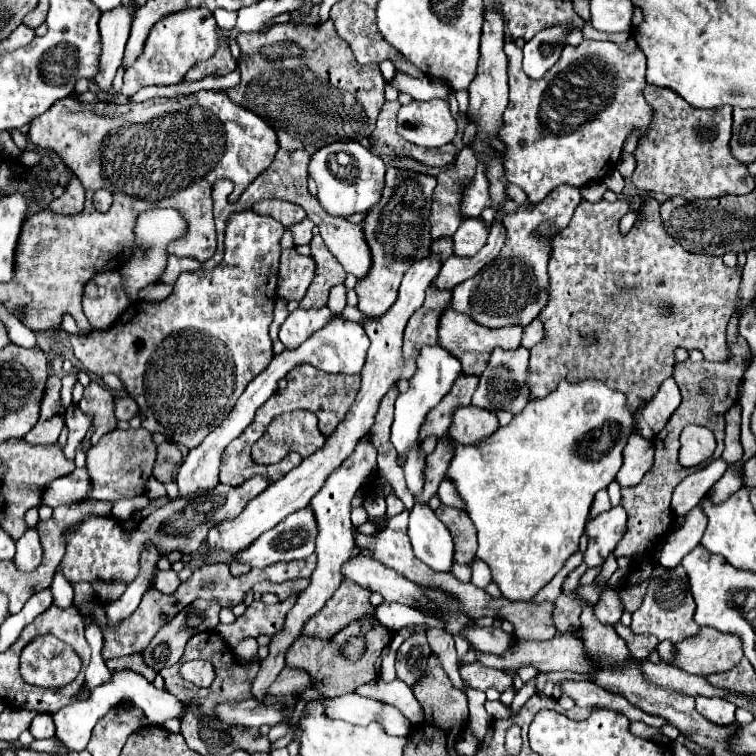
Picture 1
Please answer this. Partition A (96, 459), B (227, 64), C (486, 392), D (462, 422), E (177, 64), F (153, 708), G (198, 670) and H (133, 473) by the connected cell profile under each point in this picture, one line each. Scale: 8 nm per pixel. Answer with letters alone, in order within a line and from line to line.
A H
B
C
D
E
F
G

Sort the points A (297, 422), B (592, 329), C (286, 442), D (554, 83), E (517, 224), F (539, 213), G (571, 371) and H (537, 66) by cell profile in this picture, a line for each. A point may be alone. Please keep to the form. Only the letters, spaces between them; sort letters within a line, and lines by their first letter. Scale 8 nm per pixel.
A C
B G
D
E F
H

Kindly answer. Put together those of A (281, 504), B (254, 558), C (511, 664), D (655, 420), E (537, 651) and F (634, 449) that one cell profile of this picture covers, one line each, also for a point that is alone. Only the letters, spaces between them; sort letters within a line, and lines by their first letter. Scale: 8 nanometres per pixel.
A
B
C E
D
F

